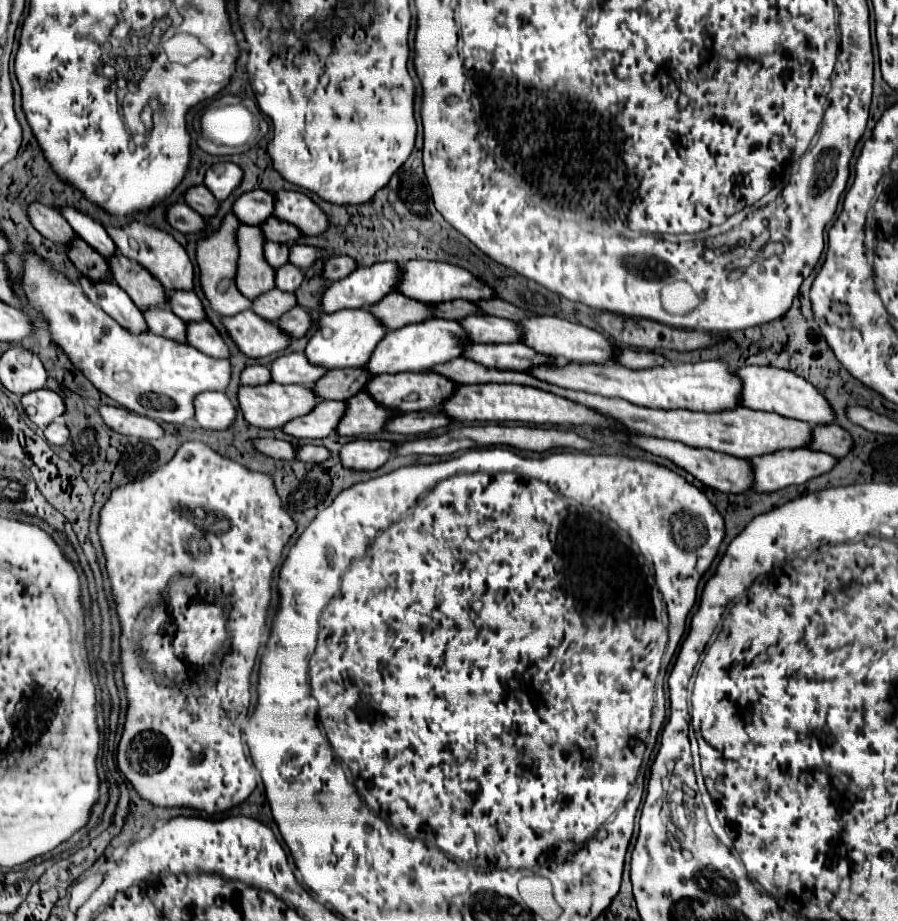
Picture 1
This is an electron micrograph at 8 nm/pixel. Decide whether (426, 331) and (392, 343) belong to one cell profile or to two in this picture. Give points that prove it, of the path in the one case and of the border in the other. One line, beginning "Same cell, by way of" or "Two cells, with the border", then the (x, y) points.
Same cell, by way of (414, 349)

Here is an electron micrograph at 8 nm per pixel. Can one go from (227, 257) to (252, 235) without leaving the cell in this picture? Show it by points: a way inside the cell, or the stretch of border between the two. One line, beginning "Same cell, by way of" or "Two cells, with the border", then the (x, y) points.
Two cells, with the border (242, 223), (237, 234), (238, 245), (240, 246), (240, 259), (238, 259), (236, 285), (241, 294), (244, 294), (252, 301)

